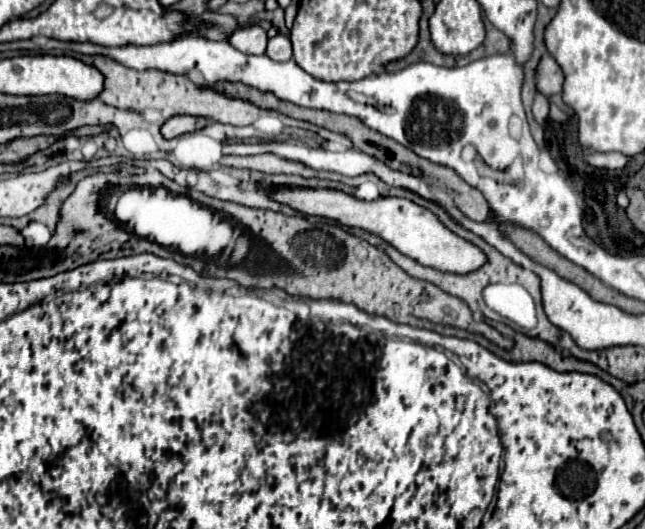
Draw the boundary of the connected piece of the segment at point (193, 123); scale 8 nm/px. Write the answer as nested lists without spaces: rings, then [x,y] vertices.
[[[171,117],[167,119],[163,125],[161,125],[161,135],[165,139],[173,139],[173,137],[179,137],[183,133],[191,133],[191,131],[197,131],[197,129],[203,129],[207,125],[207,121],[203,117]]]

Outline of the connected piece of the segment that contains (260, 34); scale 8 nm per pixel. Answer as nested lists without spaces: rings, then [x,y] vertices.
[[[251,27],[251,29],[243,29],[233,33],[231,37],[231,45],[235,49],[241,49],[243,53],[261,55],[267,48],[268,36],[267,32],[261,27]]]

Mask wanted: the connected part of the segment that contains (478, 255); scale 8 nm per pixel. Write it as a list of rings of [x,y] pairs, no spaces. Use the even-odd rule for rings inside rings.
[[[279,189],[279,191],[273,191],[273,199],[287,203],[289,207],[305,215],[335,219],[341,225],[359,227],[369,233],[375,233],[381,239],[385,239],[389,245],[393,245],[397,251],[405,253],[407,257],[413,257],[421,265],[433,267],[445,273],[465,275],[465,273],[477,271],[487,263],[487,255],[477,245],[449,231],[435,213],[409,199],[381,197],[377,201],[359,201],[353,195],[333,191],[333,189]]]

